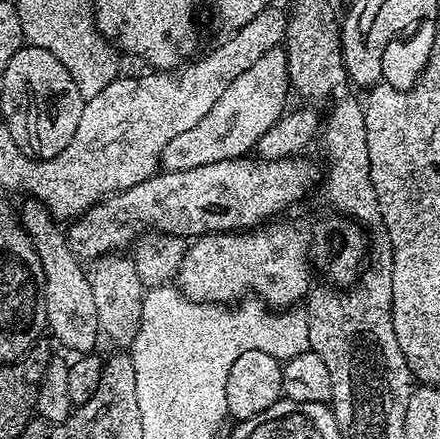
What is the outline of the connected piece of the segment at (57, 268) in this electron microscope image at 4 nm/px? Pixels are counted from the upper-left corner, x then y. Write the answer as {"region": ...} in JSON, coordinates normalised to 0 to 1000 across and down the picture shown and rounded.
{"region":[[[68,449],[41,456],[39,497],[52,513],[52,524],[70,542],[70,556],[89,579],[89,599],[98,608],[98,681],[100,711],[107,715],[105,743],[125,761],[123,779],[155,790],[168,804],[207,804],[218,797],[216,781],[227,779],[220,706],[211,690],[211,658],[200,624],[186,617],[155,538],[132,506],[120,497],[107,472],[93,458]]]}

